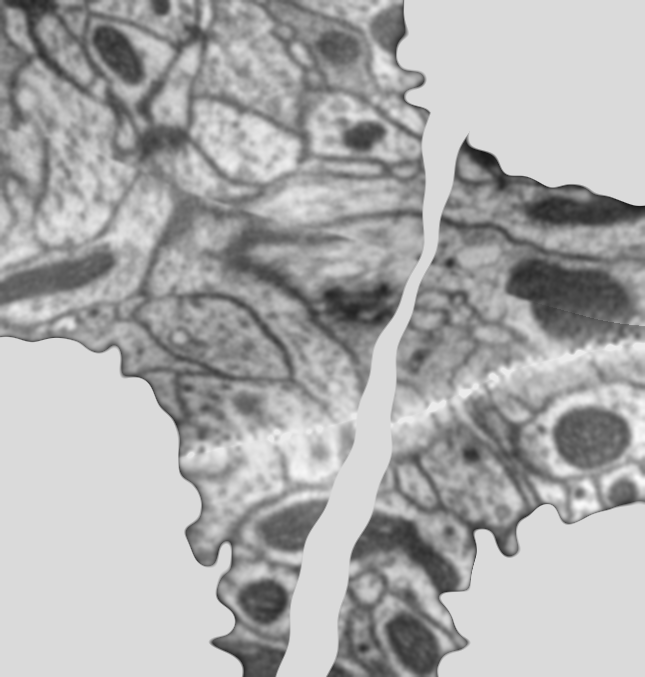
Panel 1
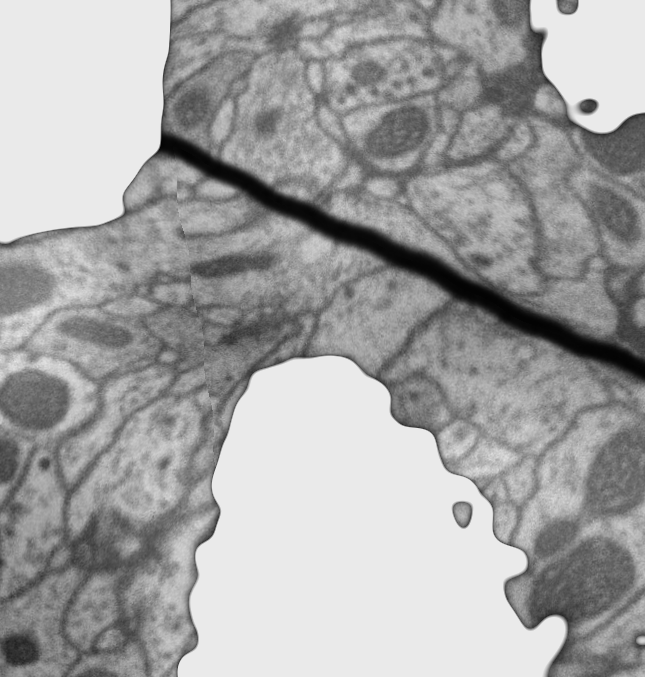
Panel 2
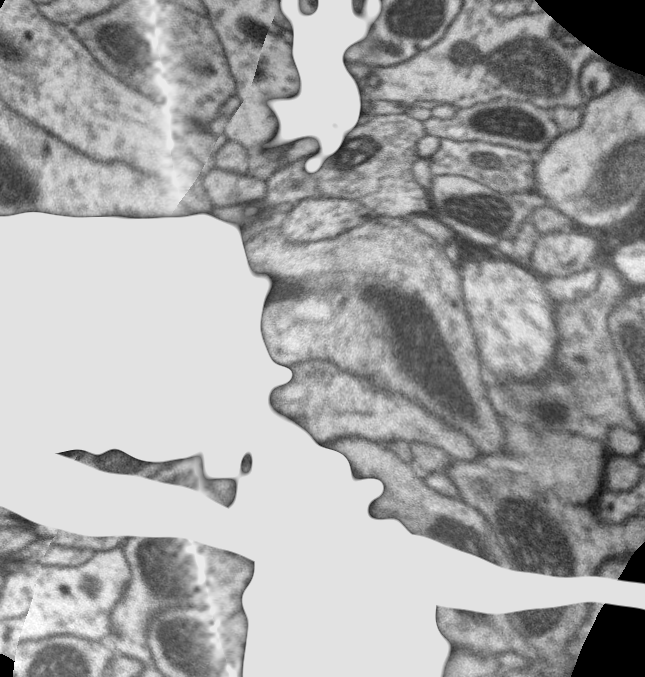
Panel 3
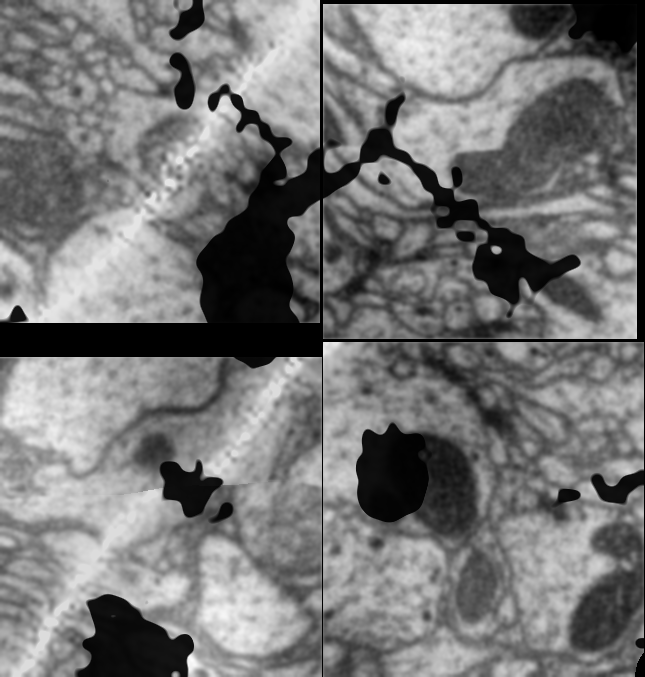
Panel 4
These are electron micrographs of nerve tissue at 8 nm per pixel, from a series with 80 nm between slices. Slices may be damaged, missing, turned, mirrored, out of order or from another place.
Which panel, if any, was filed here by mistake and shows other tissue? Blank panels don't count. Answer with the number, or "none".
4

